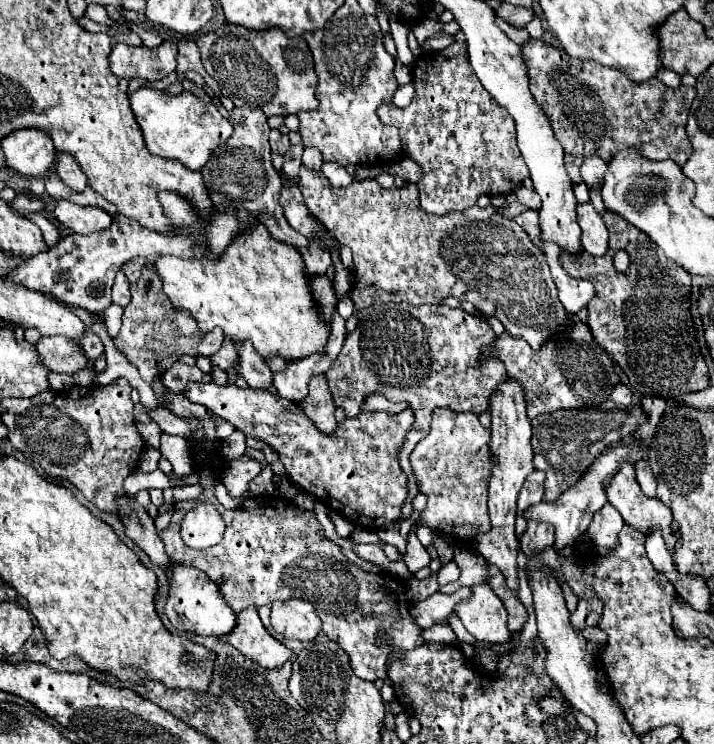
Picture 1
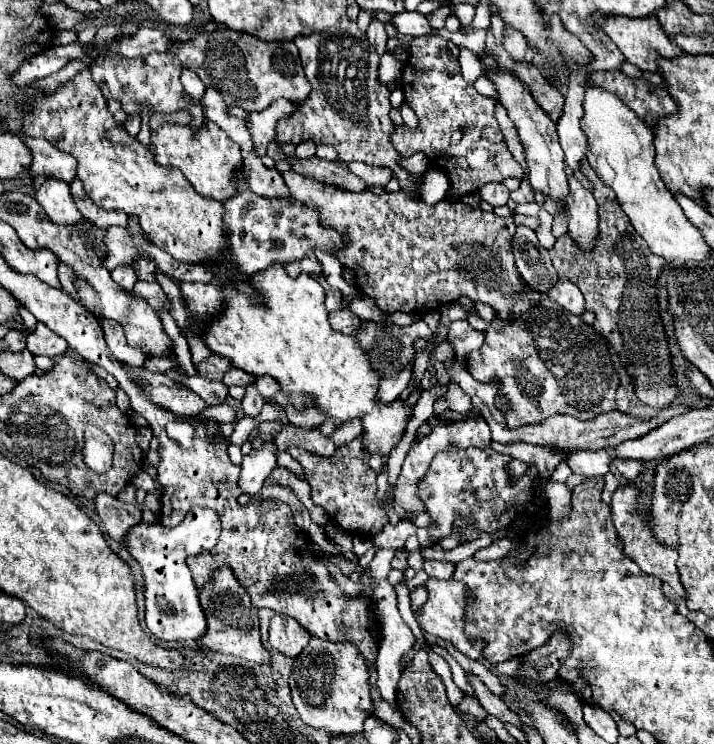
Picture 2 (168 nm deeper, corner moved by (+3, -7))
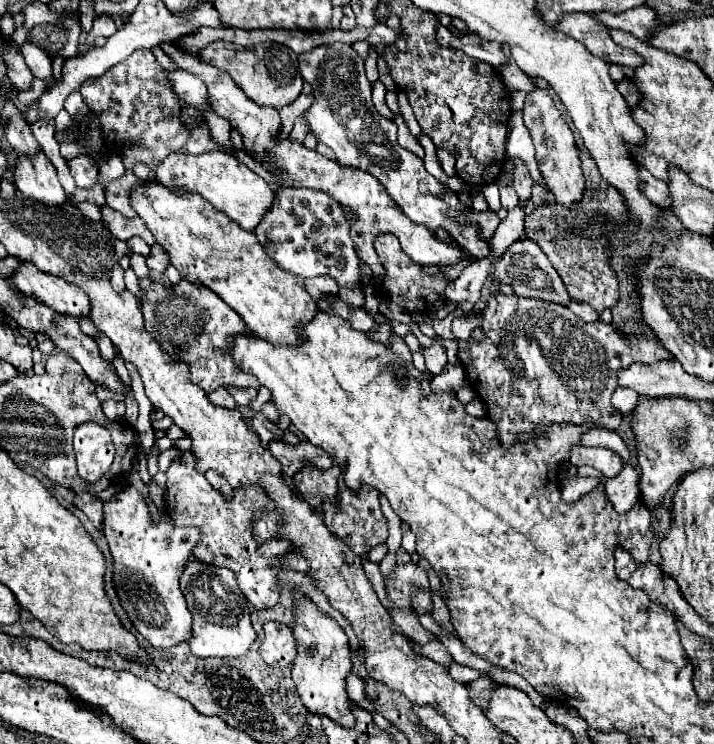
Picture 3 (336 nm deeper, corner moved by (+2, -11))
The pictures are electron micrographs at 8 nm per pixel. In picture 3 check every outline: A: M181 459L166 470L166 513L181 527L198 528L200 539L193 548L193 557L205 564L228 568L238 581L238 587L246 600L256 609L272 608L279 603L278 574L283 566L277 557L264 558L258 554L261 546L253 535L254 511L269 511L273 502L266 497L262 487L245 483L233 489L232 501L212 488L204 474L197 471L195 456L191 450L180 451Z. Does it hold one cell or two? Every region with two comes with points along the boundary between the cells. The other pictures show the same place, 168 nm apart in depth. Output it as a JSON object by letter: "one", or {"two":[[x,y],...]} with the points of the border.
{"A":"one"}

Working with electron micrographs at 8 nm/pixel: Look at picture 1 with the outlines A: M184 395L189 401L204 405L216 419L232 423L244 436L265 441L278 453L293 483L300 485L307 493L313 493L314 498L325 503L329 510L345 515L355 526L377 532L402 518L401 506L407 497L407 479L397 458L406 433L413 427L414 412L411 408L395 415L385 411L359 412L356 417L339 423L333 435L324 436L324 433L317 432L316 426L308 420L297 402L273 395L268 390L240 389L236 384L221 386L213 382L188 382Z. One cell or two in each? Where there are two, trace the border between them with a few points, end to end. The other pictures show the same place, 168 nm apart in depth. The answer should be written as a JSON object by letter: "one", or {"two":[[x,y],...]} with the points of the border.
{"A":"one"}

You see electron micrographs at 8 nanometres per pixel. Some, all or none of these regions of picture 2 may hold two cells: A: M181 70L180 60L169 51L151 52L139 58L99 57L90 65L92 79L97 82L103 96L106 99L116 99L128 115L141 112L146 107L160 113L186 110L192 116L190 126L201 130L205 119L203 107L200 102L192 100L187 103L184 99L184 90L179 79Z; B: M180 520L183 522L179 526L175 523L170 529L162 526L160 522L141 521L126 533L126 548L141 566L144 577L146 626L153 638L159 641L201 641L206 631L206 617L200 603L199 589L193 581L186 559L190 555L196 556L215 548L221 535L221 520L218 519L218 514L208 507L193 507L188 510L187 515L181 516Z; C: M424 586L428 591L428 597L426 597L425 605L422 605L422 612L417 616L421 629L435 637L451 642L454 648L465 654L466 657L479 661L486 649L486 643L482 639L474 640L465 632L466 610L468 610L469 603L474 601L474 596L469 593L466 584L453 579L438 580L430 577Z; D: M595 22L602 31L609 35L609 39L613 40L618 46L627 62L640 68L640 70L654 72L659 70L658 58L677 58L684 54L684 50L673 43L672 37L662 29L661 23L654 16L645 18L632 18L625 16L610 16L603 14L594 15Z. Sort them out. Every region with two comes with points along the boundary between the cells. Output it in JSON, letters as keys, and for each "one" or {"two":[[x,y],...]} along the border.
{"A":"one","B":"one","C":"one","D":"one"}

